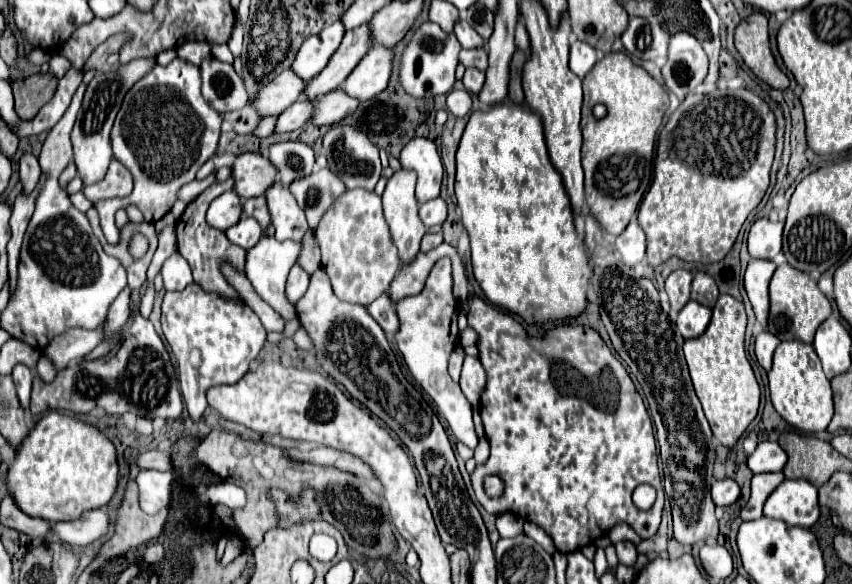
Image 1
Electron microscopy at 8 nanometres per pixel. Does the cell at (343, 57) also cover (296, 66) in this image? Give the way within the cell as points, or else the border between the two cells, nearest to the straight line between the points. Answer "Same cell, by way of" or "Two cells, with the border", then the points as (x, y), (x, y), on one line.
Two cells, with the border (307, 82), (322, 72), (327, 66), (327, 63), (331, 60), (331, 55), (339, 48), (346, 32)

